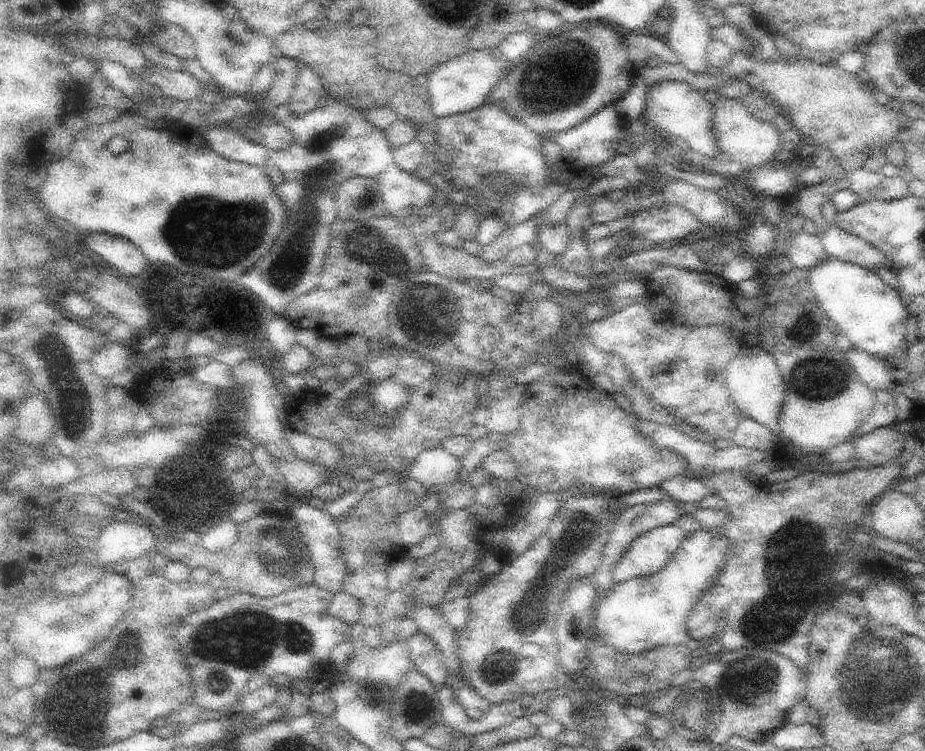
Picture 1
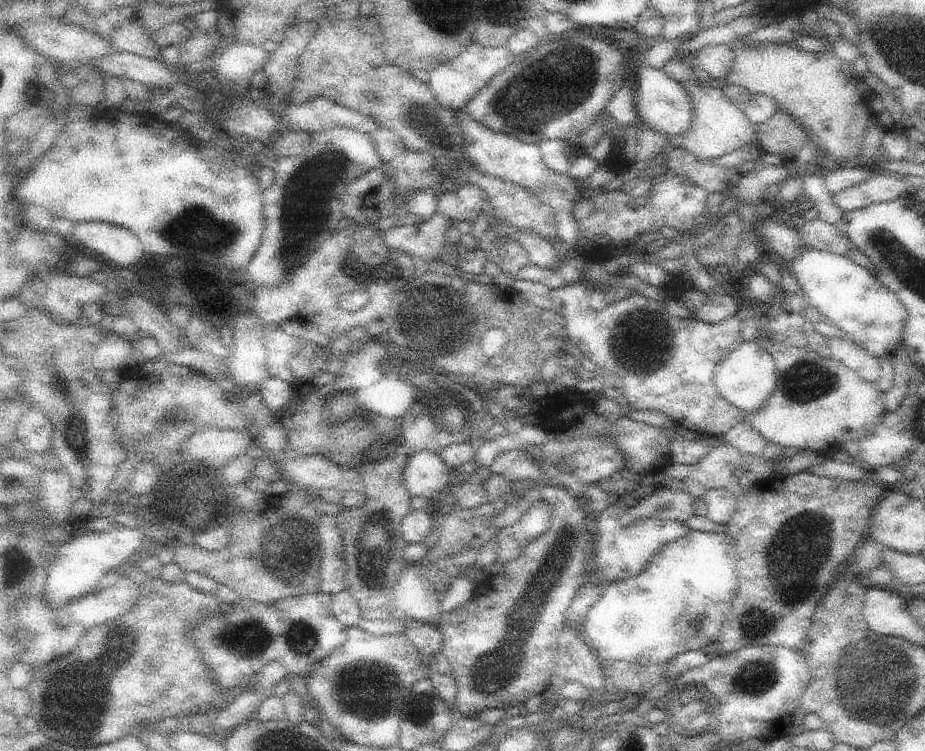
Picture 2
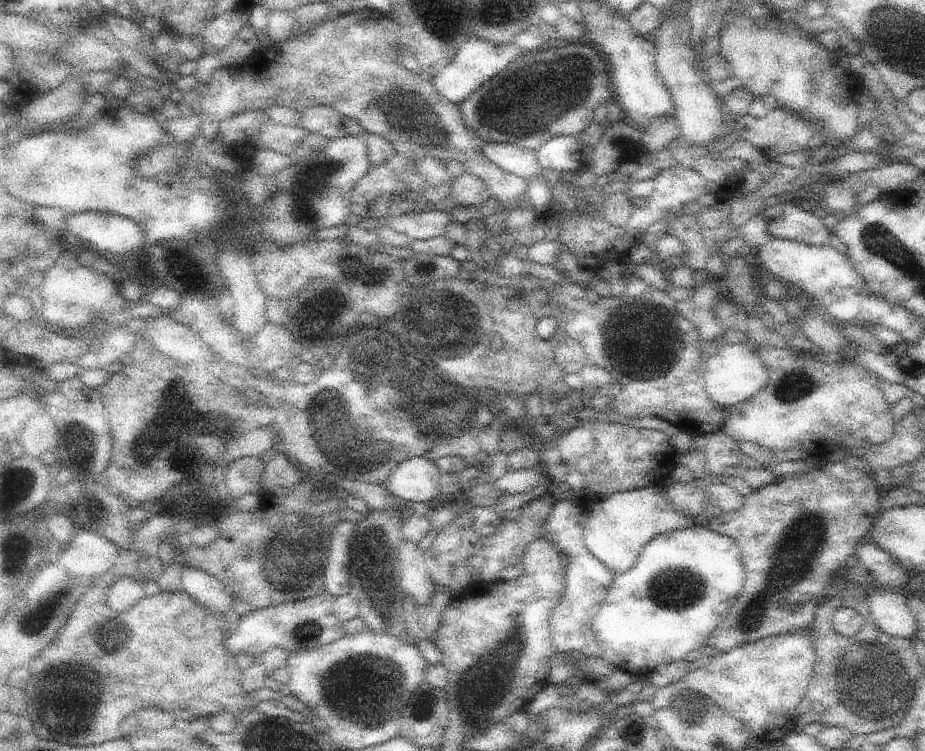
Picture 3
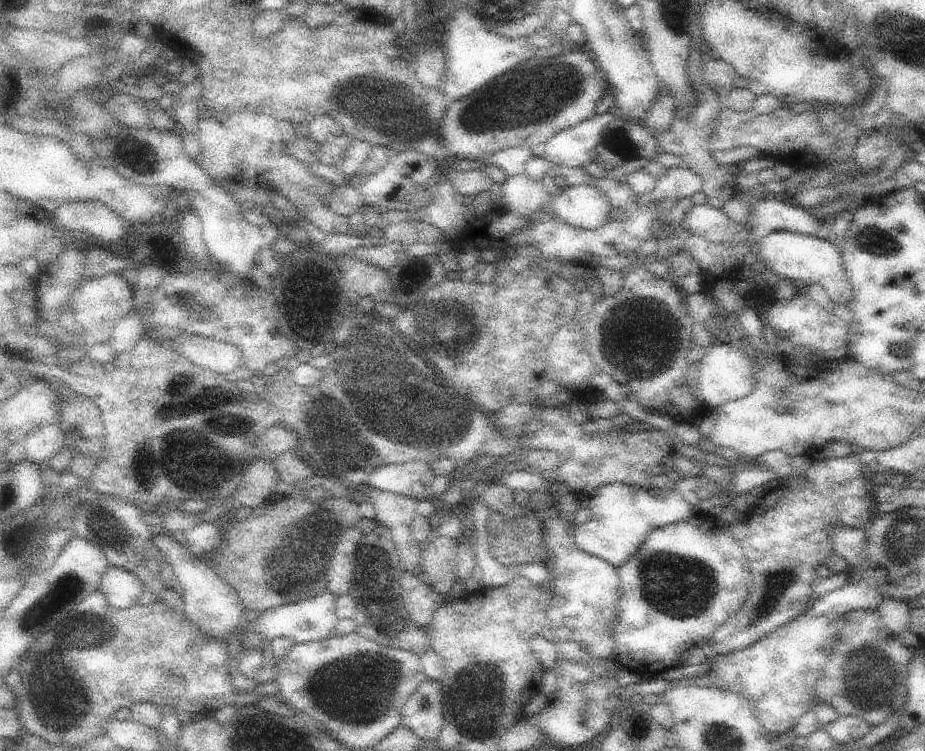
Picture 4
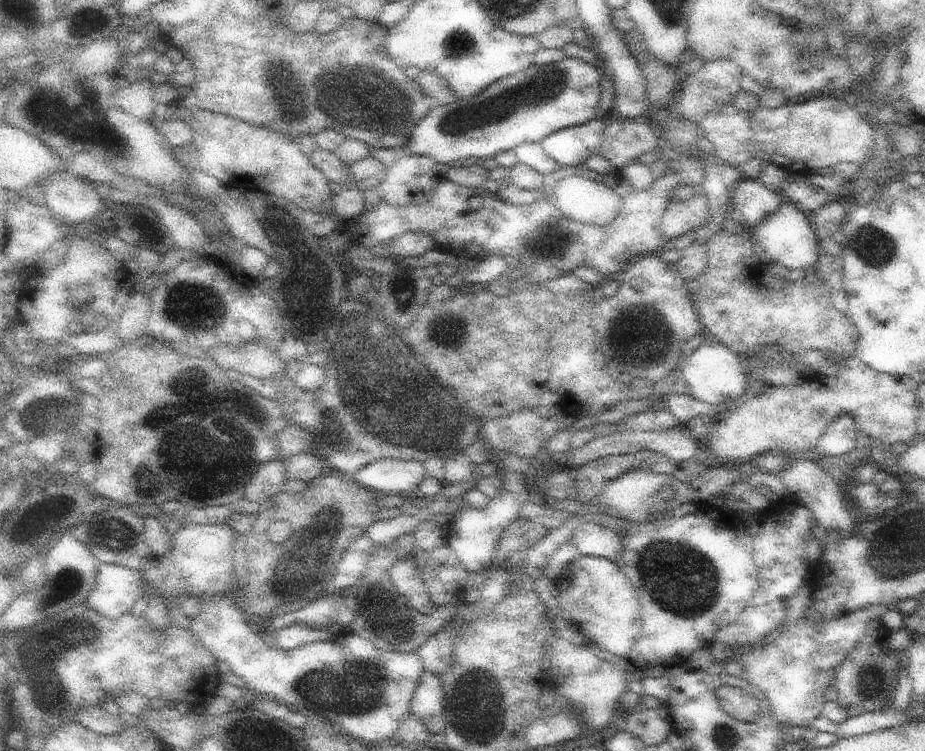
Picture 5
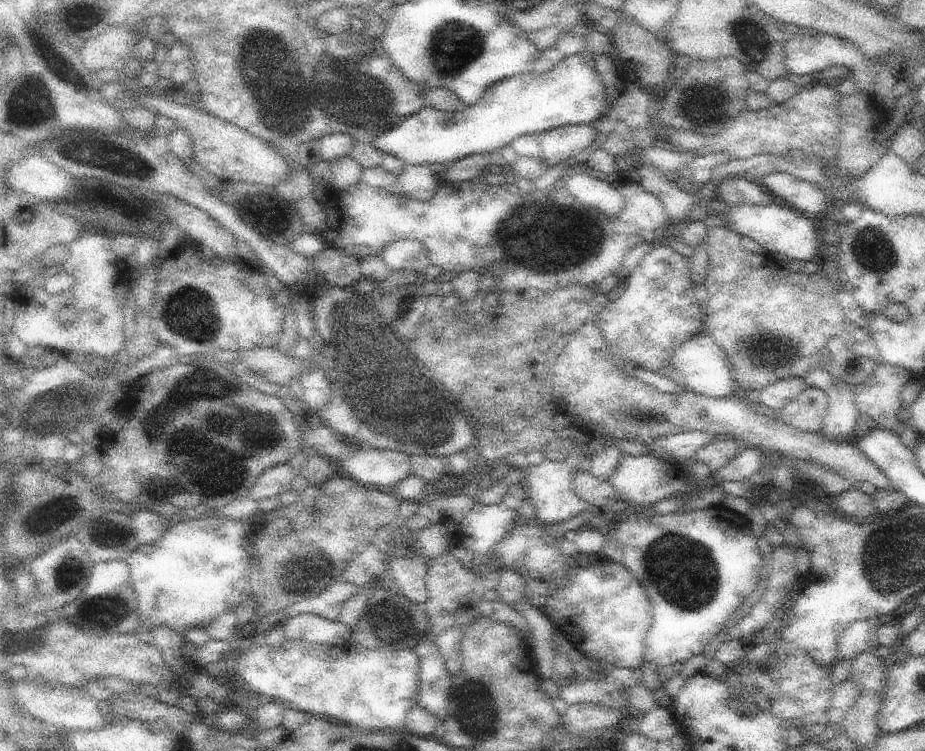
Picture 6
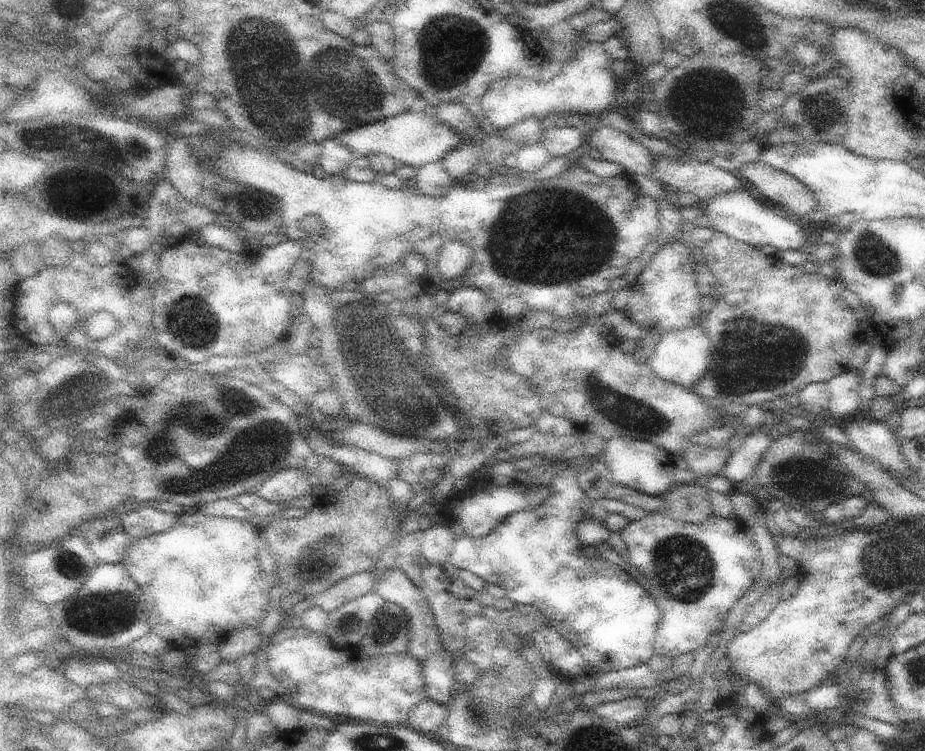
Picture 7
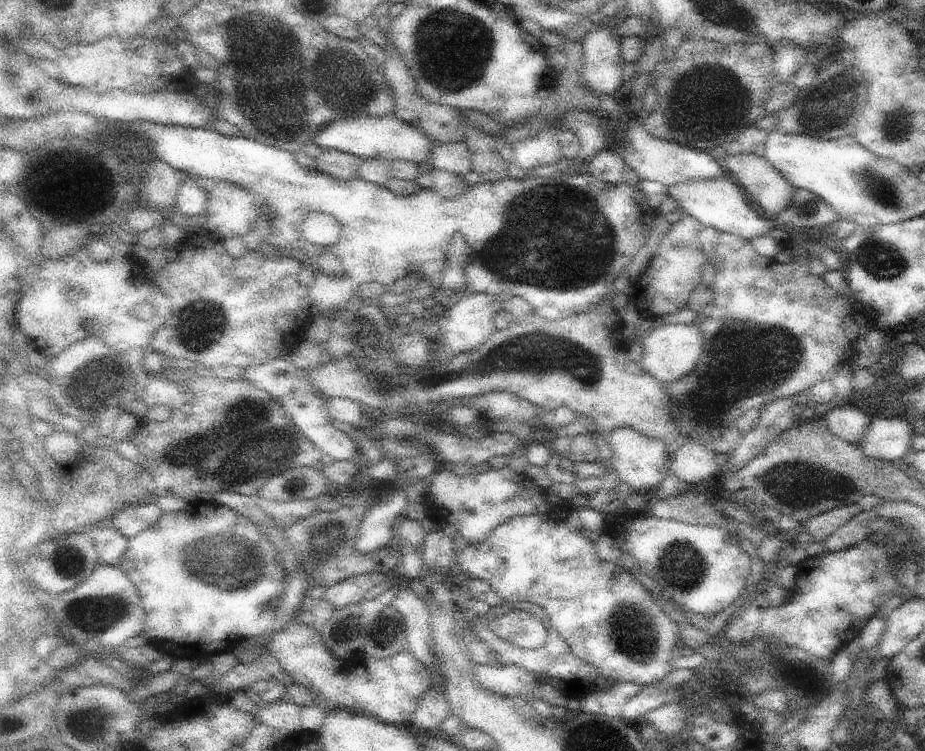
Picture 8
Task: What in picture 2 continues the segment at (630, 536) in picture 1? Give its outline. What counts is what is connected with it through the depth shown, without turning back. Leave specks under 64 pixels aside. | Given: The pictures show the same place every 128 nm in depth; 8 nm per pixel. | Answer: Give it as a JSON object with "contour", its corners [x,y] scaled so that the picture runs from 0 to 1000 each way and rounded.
{"contour":[[[719,647],[705,660],[696,663],[681,679],[674,680],[670,698],[679,700],[690,690],[714,690],[714,692],[729,692],[741,696],[742,692],[752,686],[750,671],[756,666],[748,660],[742,651],[730,652]]]}

